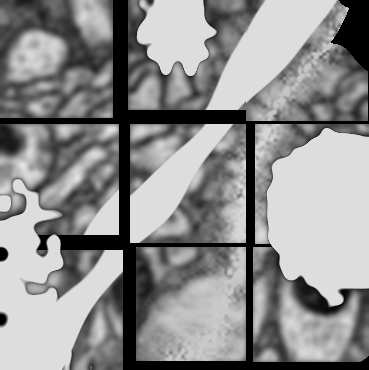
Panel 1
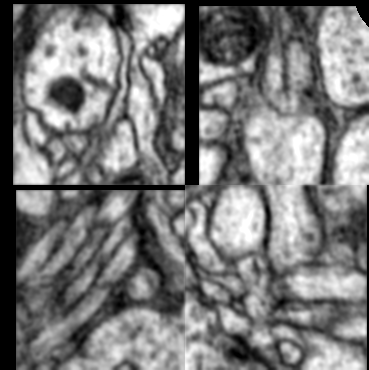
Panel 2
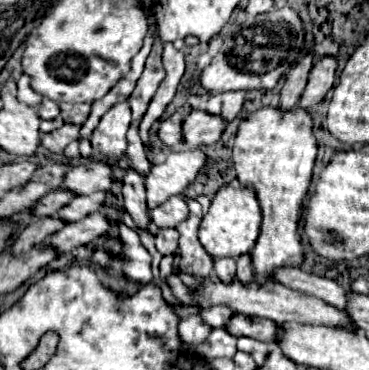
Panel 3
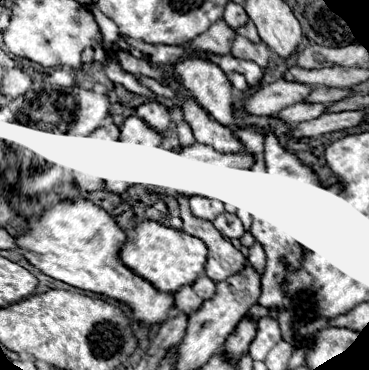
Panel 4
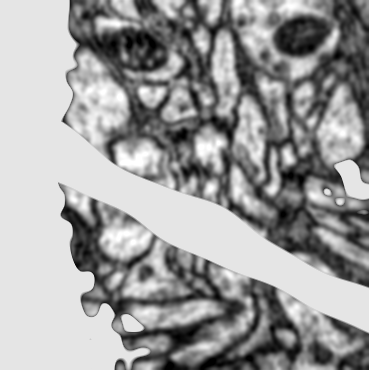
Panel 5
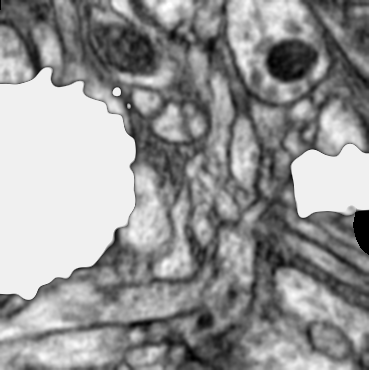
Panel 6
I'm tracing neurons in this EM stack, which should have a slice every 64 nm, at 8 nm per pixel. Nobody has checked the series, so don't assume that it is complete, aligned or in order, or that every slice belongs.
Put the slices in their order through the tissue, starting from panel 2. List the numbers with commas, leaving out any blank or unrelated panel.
2, 3, 4, 6, 5, 1

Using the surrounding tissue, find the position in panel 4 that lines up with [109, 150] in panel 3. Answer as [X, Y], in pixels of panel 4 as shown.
[217, 94]

